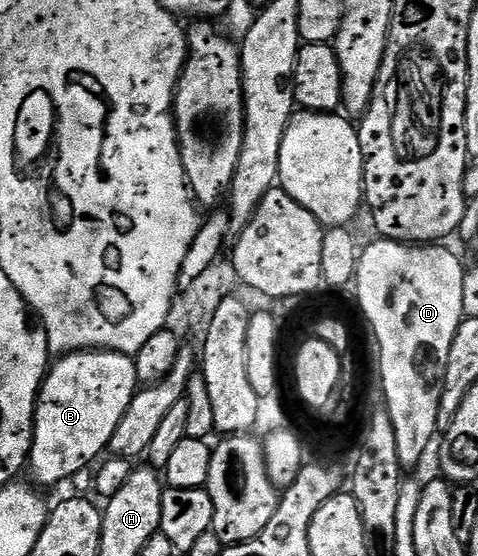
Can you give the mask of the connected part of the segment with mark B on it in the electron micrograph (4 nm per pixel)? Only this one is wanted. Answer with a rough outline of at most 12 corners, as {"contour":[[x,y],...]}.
{"contour":[[65,353],[40,386],[37,486],[105,452],[132,396],[127,353]]}

